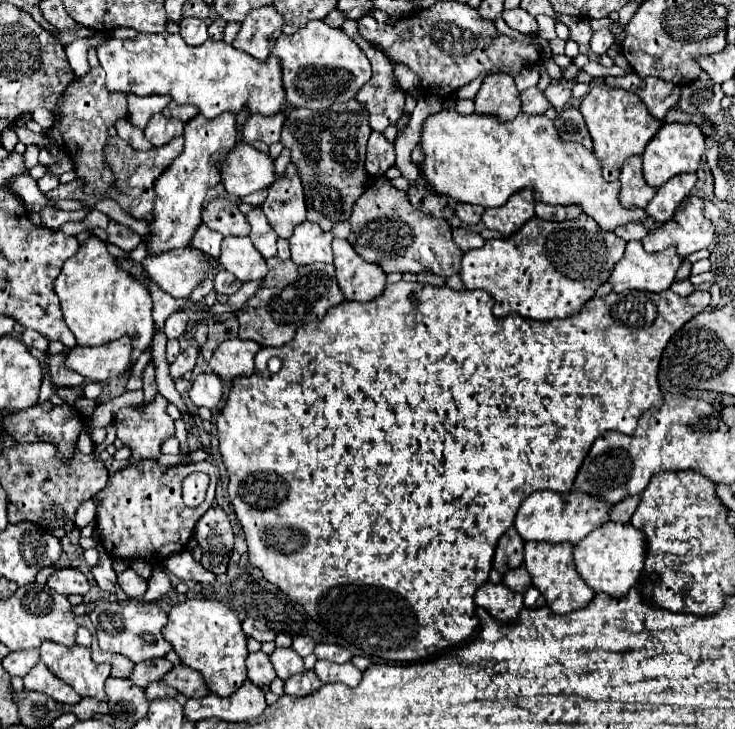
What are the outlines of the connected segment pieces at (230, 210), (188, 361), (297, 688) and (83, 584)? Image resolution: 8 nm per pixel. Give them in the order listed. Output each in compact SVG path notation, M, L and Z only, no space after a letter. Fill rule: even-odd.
M217 196L209 202L209 206L203 210L203 222L223 236L247 236L249 234L249 222L245 220L243 212L237 204L227 200L225 196Z
M189 346L189 348L185 348L185 350L177 356L177 360L171 364L171 376L173 376L173 380L181 380L181 376L183 376L185 372L191 372L191 370L195 368L197 354L199 354L199 350L197 350L195 346Z
M313 670L299 672L289 680L285 680L285 694L291 694L291 696L307 696L319 688L321 688L321 680L315 676Z
M59 568L55 570L49 580L47 580L47 586L53 588L55 592L59 594L87 594L91 584L89 580L85 578L85 574L81 574L77 568Z

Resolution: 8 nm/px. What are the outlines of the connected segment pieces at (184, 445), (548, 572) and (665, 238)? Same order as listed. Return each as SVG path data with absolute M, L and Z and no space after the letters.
M182 419L175 421L175 437L180 442L181 453L184 453L184 454L188 453L189 447L187 442L187 430L185 427L185 423L183 422Z
M537 542L537 544L525 544L525 560L523 560L527 572L531 574L533 586L545 596L547 606L555 612L555 614L567 614L573 610L579 610L583 606L587 606L593 596L595 590L589 588L577 574L575 564L573 564L573 544L565 542L565 544L545 544L545 542Z
M691 194L687 204L681 204L675 216L661 224L655 232L647 234L641 242L647 252L665 250L667 246L679 248L679 256L687 258L689 254L709 248L715 238L713 224L703 216L703 200Z

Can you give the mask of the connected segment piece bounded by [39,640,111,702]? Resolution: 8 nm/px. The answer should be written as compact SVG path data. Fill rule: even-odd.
M45 640L39 652L49 672L55 674L65 684L73 686L79 696L91 696L107 702L103 688L111 668L109 664L95 664L91 660L89 648L83 648L77 644L71 648L65 648L61 644Z

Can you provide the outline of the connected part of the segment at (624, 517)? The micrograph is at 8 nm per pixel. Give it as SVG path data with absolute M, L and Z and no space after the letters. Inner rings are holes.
M631 496L631 498L625 498L621 504L617 504L611 512L609 512L609 520L613 522L629 522L635 508L639 504L639 496Z

